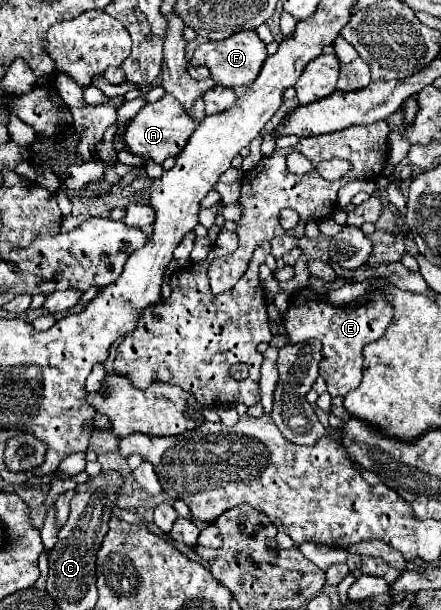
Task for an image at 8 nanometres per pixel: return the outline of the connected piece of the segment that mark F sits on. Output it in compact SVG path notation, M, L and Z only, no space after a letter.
M243 30L233 34L231 38L225 38L223 42L203 42L191 62L201 62L211 70L211 76L217 80L217 84L227 86L227 88L235 88L235 86L251 86L253 80L257 78L263 60L267 58L267 50L265 50L265 42L257 36L255 30Z

